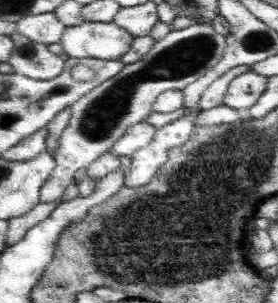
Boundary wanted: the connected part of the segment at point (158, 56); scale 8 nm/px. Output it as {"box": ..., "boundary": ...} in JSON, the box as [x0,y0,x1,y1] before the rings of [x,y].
{"box":[40,25,226,206],"boundary":[[[210,25],[171,31],[162,40],[154,42],[154,46],[140,60],[122,66],[116,76],[73,102],[69,106],[68,124],[58,138],[54,170],[40,189],[41,202],[56,203],[58,206],[67,201],[64,192],[73,183],[77,170],[89,167],[97,158],[110,152],[127,128],[144,121],[162,92],[185,89],[214,68],[222,60],[226,47],[226,38]]]}

